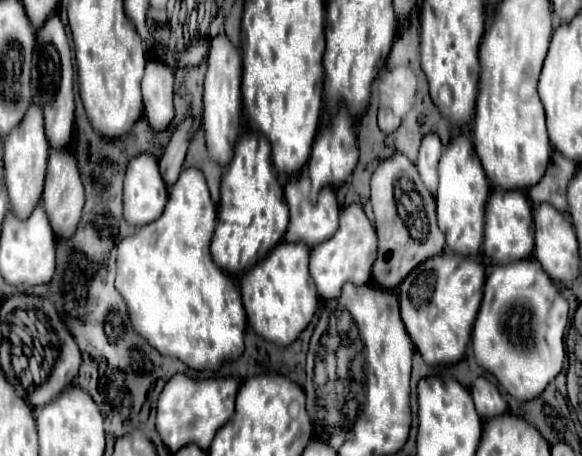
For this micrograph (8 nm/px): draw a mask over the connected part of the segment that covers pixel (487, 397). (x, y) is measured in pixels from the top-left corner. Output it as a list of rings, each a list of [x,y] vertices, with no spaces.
[[[479,377],[469,391],[471,391],[471,397],[475,401],[477,413],[483,419],[489,419],[489,417],[497,417],[501,413],[507,413],[505,399],[497,391],[497,387],[493,383],[489,383],[485,377]]]

